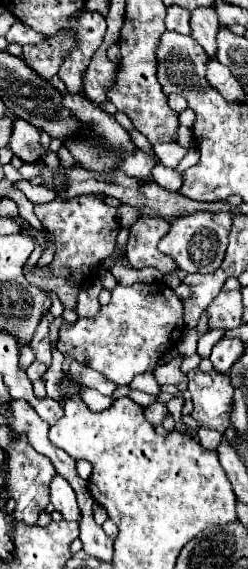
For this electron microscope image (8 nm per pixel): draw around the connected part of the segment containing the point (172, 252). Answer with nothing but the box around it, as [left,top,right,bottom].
[158,212,232,272]

